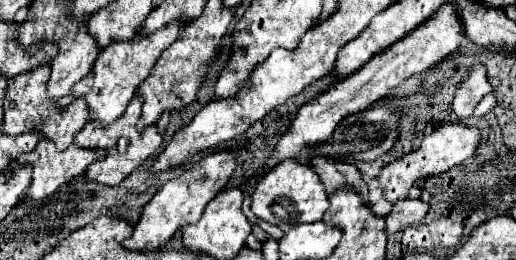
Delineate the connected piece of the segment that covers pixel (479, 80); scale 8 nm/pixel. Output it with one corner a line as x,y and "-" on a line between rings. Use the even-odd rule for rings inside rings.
475,64
473,72
457,88
451,108
455,110
459,120
465,120
473,114
473,108
479,104
479,100
489,92
491,92
491,84
487,82
485,68
481,64

